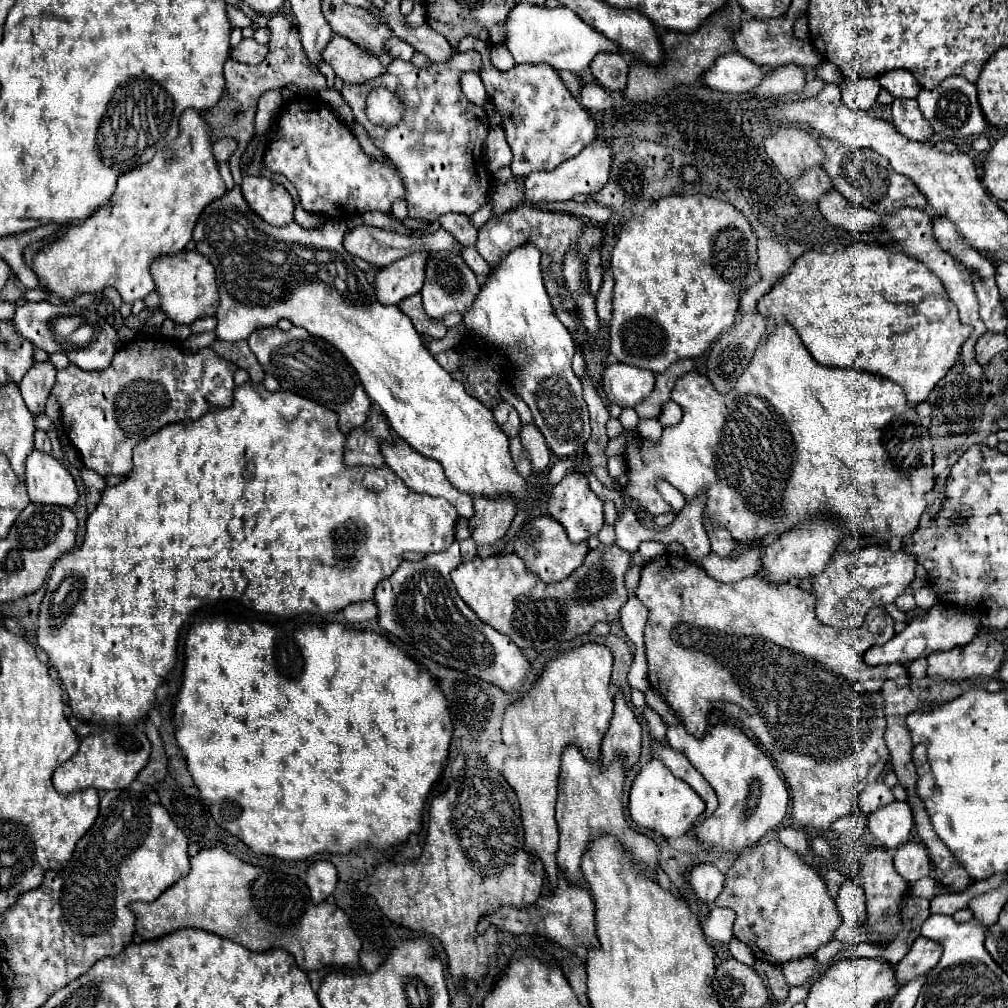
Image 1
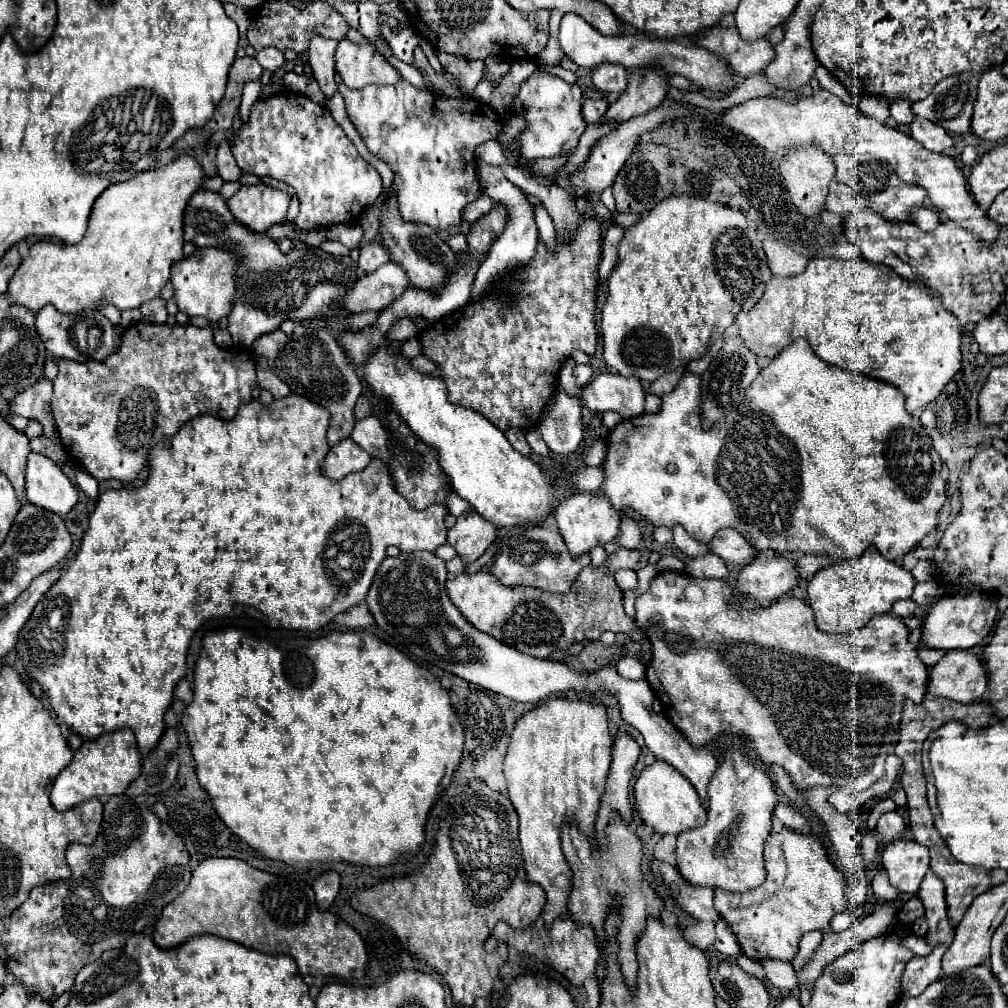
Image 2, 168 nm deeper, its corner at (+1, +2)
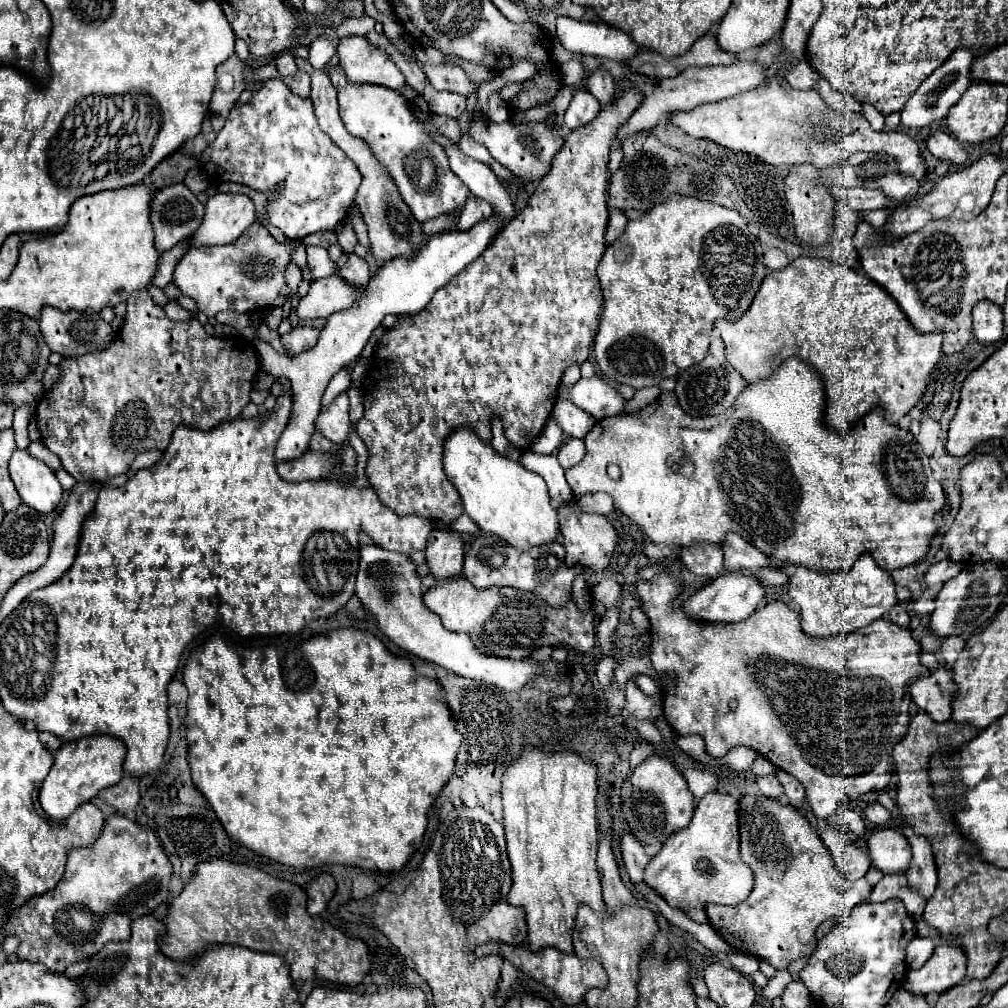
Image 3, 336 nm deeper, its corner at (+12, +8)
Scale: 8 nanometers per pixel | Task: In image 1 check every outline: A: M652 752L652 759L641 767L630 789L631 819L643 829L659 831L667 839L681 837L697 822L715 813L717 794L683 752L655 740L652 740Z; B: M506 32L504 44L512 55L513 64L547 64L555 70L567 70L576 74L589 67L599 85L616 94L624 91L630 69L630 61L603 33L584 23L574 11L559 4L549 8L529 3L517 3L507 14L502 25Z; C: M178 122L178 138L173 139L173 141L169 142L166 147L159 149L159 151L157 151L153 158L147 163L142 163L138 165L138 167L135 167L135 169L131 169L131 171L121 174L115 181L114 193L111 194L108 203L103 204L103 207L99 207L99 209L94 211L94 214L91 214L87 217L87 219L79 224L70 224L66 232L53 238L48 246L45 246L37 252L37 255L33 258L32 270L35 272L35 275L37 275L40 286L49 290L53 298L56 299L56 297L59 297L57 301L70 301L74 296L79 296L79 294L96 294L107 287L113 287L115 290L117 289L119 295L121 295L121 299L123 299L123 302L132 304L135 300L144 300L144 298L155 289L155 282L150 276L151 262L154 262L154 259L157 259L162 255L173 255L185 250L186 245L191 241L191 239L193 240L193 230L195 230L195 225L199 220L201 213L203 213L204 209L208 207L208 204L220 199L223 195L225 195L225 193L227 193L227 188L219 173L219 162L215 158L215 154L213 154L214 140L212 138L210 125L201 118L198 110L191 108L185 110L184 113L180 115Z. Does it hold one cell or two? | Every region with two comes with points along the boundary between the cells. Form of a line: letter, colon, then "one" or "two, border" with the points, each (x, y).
A: two, border (653, 755), (655, 754), (702, 798), (705, 807), (697, 817), (699, 820)
B: two, border (619, 52), (600, 51), (590, 61), (589, 66)
C: one

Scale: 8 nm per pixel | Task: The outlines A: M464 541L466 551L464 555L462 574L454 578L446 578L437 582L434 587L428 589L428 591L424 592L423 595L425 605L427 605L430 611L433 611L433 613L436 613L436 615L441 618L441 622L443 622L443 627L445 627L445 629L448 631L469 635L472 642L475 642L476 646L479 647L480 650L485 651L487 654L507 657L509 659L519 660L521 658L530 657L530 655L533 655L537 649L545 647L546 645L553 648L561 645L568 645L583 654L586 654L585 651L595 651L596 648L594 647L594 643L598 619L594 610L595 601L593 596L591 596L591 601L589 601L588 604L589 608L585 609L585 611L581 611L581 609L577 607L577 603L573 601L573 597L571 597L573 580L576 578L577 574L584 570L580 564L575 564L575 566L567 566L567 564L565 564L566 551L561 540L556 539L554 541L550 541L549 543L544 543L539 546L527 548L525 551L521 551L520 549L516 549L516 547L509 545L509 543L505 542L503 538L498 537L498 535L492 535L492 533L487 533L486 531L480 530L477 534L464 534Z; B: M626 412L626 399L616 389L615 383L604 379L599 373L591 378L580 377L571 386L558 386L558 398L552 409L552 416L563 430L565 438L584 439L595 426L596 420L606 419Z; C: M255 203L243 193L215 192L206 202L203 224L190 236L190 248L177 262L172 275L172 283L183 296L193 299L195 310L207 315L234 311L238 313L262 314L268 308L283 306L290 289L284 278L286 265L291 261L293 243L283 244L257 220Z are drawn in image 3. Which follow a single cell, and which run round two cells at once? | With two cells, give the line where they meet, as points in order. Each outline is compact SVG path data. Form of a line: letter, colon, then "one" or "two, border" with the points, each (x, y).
A: two, border (461, 574), (477, 588), (514, 586), (537, 594), (553, 606), (560, 606), (570, 596)
B: two, border (558, 398), (566, 397), (596, 419)
C: two, border (257, 221), (253, 222), (230, 242), (190, 246)

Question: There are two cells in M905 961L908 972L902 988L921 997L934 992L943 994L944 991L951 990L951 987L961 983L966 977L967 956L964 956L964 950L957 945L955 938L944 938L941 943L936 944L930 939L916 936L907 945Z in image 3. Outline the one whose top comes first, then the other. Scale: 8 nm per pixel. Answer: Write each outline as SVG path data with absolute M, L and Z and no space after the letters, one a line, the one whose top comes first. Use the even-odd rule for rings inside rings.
M914 937L909 941L906 948L905 961L908 970L914 970L921 968L929 957L933 955L936 943L933 943L930 939L924 939L922 937Z
M944 938L936 944L933 955L919 969L908 970L902 988L911 994L925 997L951 990L965 979L967 956L955 938Z

